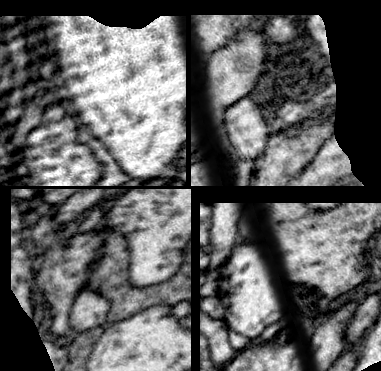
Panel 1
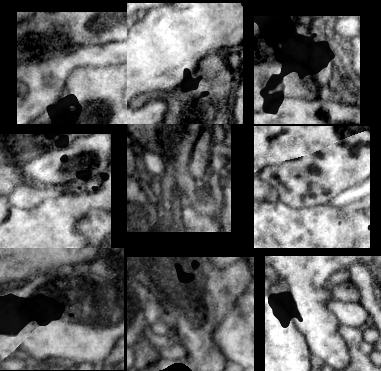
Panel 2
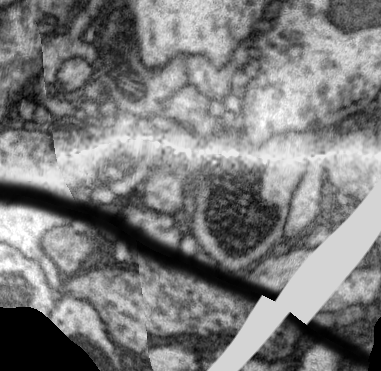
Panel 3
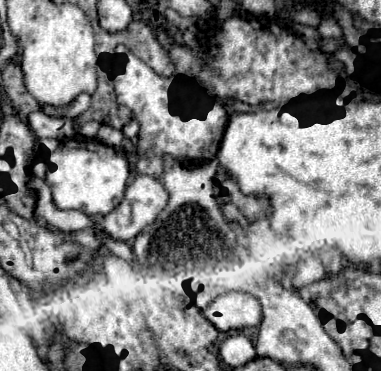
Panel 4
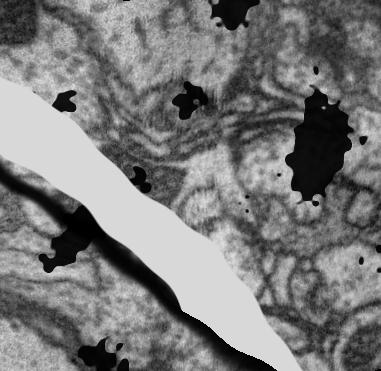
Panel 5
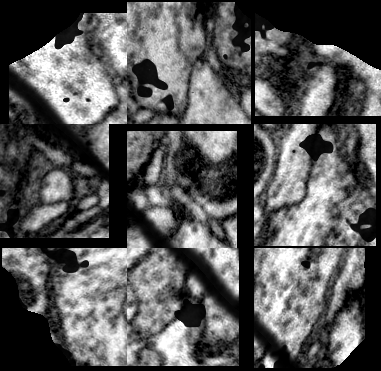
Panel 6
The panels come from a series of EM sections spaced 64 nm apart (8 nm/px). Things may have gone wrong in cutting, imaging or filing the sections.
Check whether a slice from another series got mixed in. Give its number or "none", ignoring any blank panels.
2

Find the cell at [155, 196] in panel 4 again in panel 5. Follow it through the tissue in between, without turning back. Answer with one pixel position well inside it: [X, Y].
[203, 205]

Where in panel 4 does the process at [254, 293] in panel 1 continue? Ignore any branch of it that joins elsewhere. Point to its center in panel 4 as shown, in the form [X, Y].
[85, 175]

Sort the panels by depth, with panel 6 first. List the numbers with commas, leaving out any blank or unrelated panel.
6, 3, 5, 1, 4

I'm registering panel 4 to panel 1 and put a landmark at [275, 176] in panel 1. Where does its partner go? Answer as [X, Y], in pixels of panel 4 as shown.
[174, 322]

